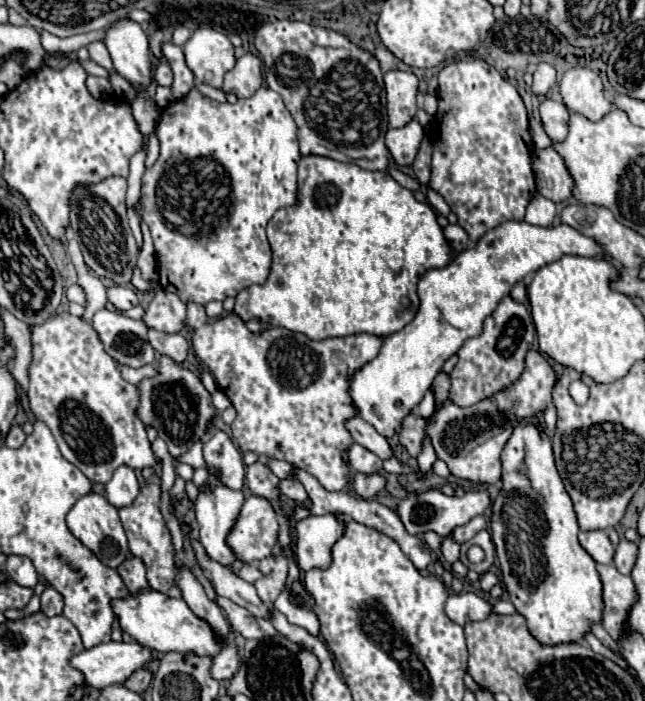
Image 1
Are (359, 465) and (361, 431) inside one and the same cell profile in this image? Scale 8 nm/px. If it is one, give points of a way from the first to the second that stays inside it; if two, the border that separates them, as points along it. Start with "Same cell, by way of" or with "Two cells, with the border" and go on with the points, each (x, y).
Two cells, with the border (355, 443), (364, 446), (364, 448), (376, 454), (383, 461)

